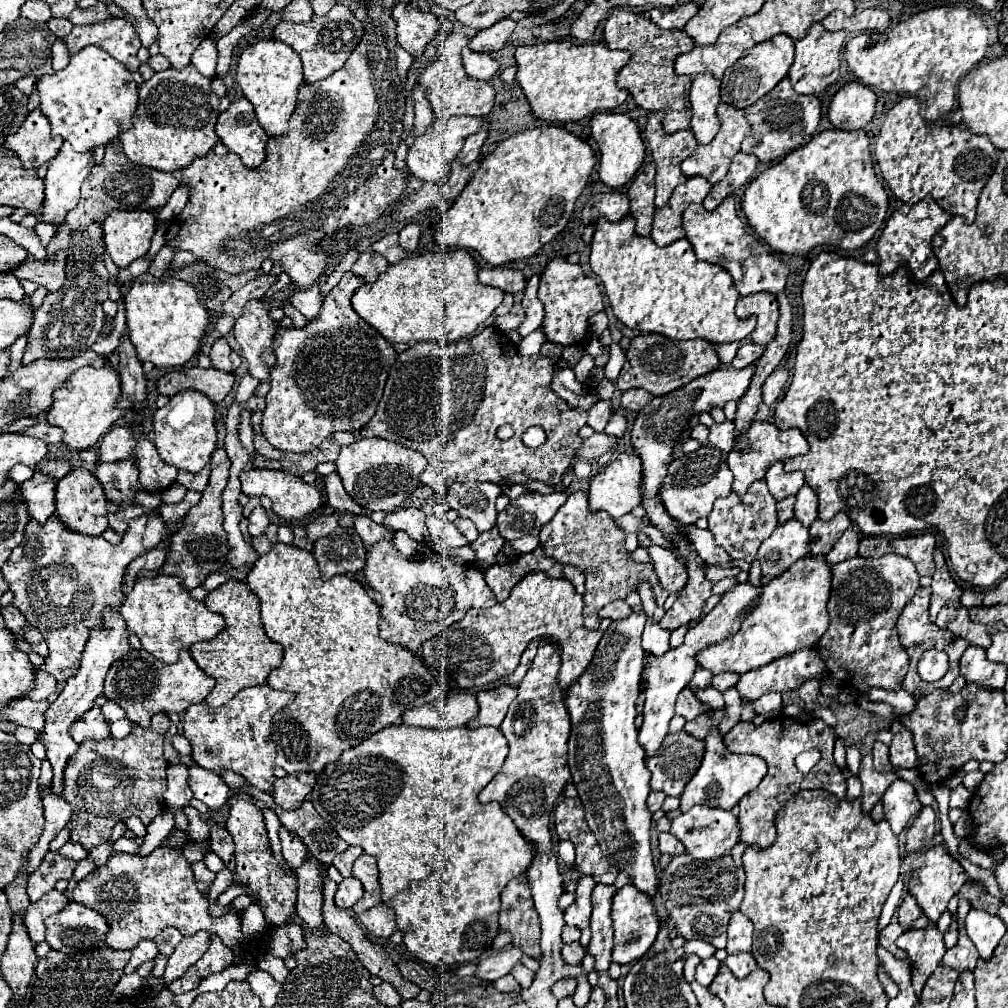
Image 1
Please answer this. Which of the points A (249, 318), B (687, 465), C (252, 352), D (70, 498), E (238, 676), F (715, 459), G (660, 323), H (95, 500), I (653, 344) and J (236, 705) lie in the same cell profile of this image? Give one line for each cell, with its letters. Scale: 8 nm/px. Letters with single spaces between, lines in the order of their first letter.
A C
B F
D H
E
G
I
J

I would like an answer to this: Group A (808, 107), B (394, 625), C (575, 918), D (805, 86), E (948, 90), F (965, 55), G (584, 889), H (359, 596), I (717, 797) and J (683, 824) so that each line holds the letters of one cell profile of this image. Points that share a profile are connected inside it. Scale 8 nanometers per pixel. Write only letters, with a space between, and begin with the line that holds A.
A
B
C G
D
E F
H
I
J

